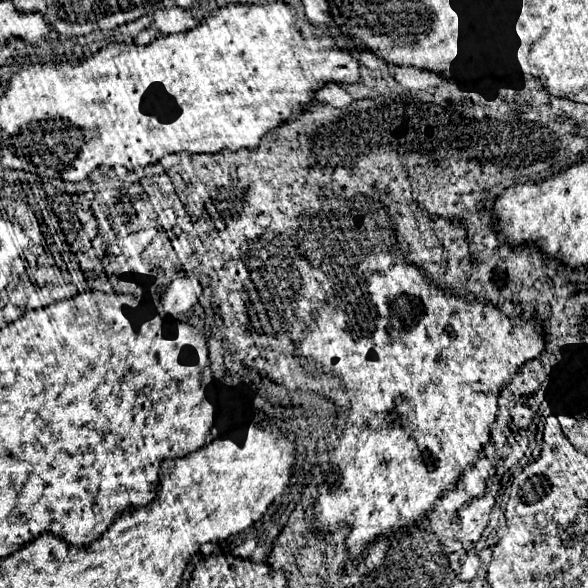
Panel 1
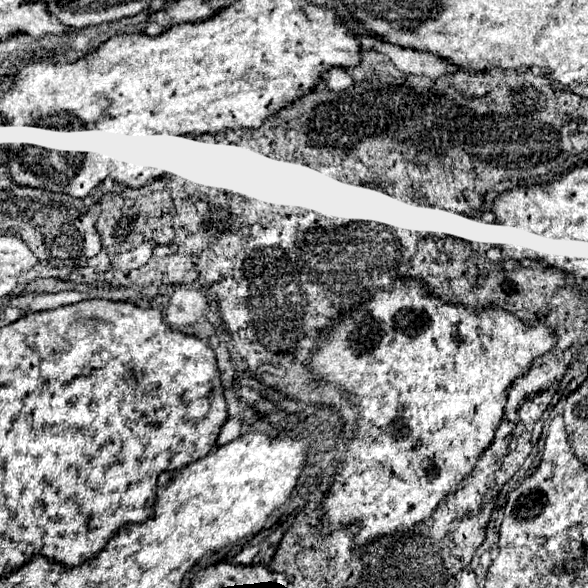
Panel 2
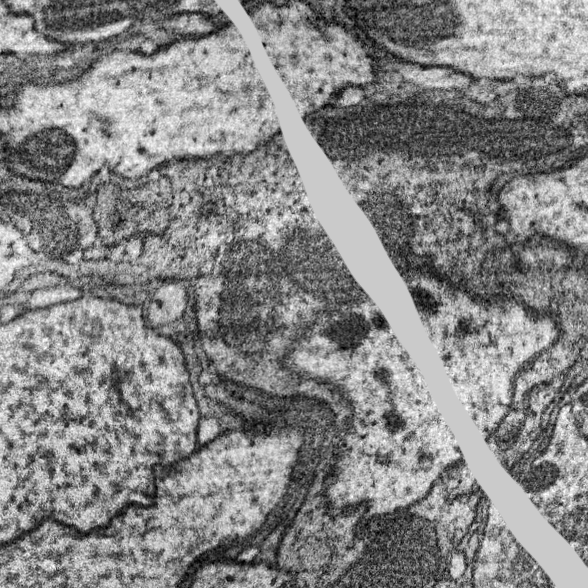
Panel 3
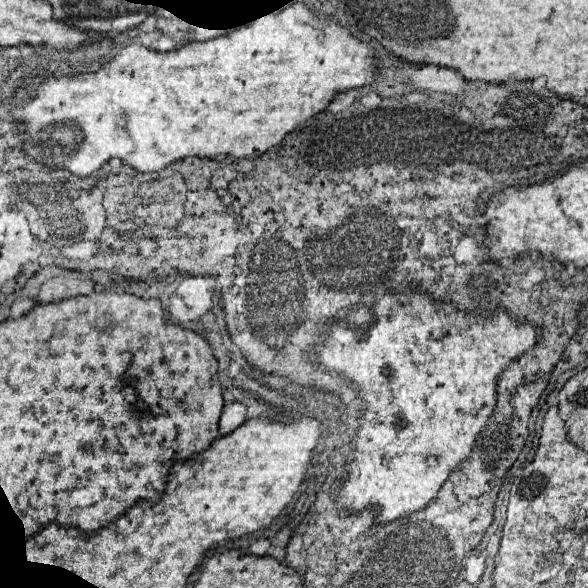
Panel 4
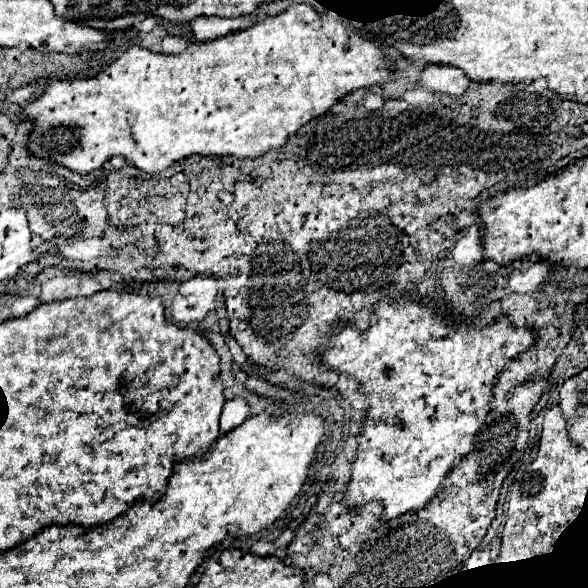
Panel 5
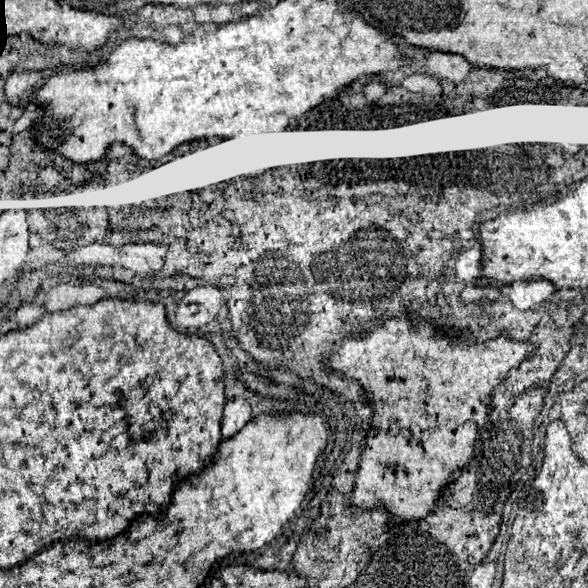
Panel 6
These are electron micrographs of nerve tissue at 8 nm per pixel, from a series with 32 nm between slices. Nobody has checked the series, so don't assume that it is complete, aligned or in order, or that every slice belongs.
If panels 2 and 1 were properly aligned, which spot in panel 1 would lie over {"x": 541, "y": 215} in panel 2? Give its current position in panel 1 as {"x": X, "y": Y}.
{"x": 534, "y": 212}

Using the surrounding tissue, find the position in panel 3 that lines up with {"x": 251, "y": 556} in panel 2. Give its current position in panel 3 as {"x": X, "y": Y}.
{"x": 251, "y": 555}

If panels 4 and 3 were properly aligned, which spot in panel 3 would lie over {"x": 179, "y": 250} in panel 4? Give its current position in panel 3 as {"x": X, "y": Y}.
{"x": 164, "y": 254}

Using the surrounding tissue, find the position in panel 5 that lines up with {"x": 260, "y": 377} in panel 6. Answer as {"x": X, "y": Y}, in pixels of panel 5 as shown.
{"x": 260, "y": 374}

